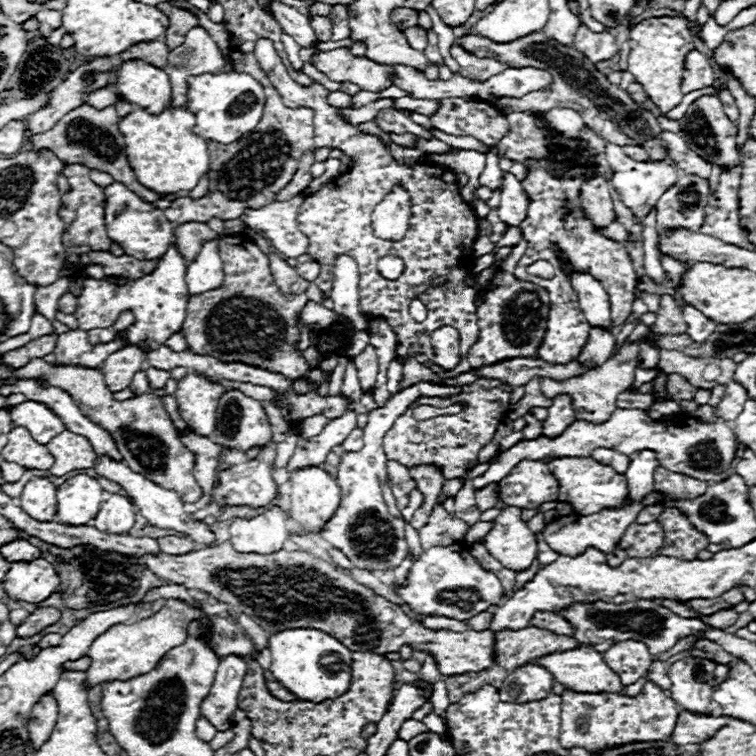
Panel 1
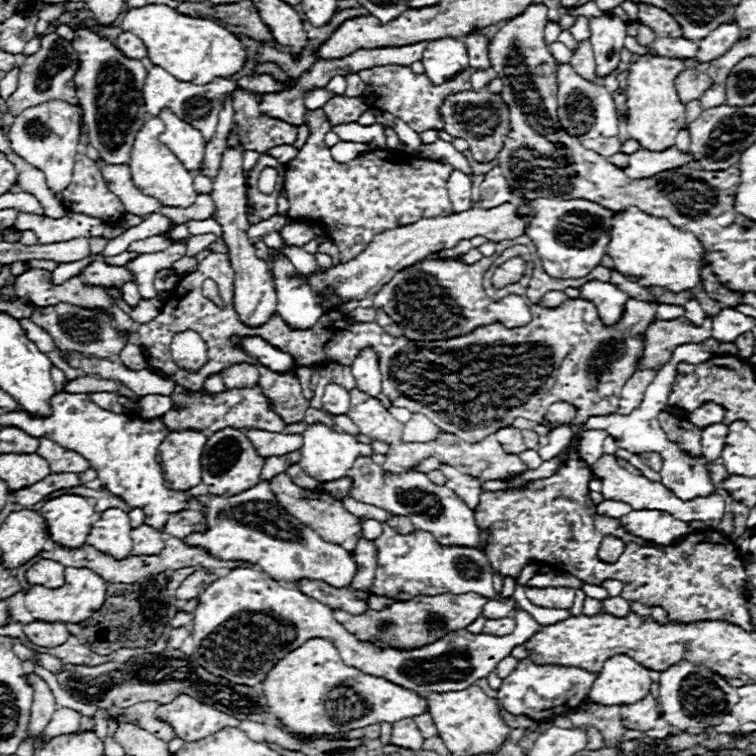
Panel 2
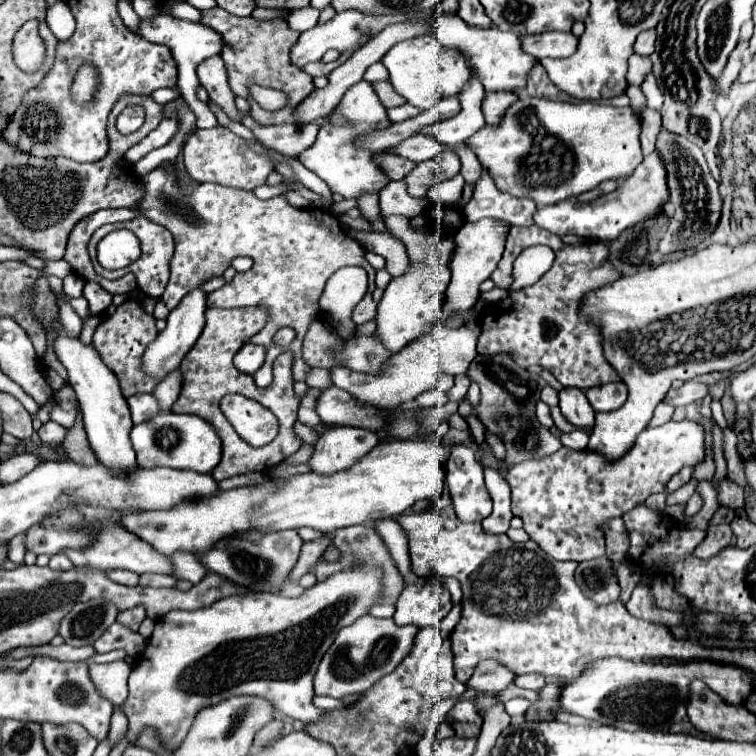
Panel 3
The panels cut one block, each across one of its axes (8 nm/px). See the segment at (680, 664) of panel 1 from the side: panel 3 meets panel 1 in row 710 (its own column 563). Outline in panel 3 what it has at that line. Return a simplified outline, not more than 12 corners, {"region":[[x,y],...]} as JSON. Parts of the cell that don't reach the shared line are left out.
{"region":[[712,660],[588,664],[560,706],[622,730],[686,720],[704,680],[740,704],[752,678]]}

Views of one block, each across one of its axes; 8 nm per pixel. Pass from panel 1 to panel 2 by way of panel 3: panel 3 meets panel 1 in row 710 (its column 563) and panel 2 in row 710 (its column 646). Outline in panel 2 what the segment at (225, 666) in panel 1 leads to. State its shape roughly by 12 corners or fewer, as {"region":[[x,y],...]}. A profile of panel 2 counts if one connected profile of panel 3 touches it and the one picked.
{"region":[[192,696],[156,708],[184,742],[240,722]]}

